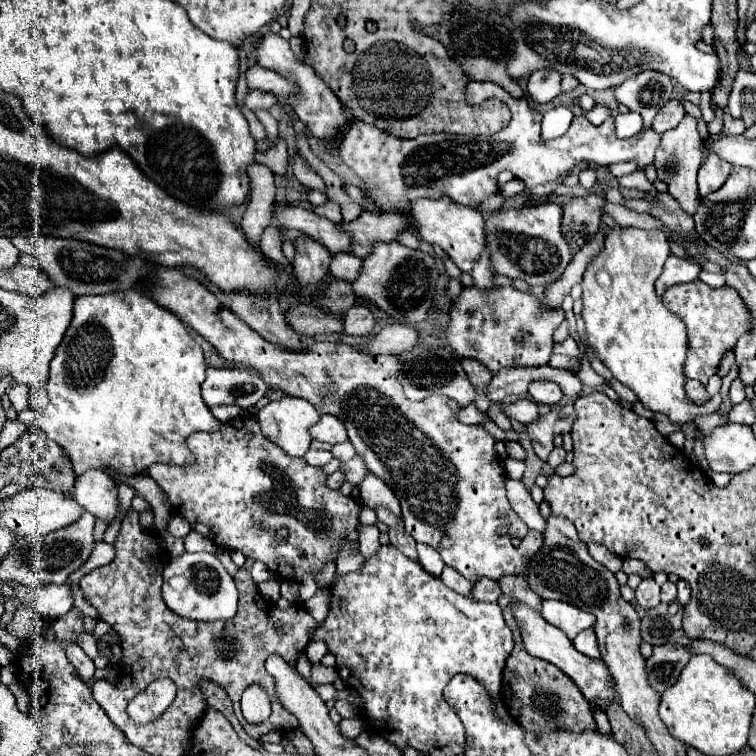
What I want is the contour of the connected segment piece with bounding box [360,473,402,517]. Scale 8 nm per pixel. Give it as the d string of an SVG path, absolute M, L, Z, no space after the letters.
M368 473L366 479L360 483L360 497L362 497L362 503L370 509L376 509L376 507L386 507L390 509L394 515L402 515L400 513L400 503L396 499L396 495L392 493L392 489L388 489L382 479L378 479L376 475Z

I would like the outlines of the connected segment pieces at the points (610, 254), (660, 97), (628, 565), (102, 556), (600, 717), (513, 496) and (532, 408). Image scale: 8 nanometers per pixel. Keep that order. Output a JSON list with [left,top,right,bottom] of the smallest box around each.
[[580,225,738,425],[616,71,670,127],[622,559,652,577],[68,541,115,585],[594,707,612,735],[506,479,546,533],[506,401,538,425]]

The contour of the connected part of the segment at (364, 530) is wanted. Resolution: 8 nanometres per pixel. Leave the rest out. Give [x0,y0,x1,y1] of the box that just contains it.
[358,525,380,557]

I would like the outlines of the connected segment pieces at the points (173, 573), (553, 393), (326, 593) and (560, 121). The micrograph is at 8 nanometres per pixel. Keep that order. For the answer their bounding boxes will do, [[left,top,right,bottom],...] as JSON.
[[162,553,238,621],[528,381,564,405],[304,587,330,623],[542,107,572,139]]

